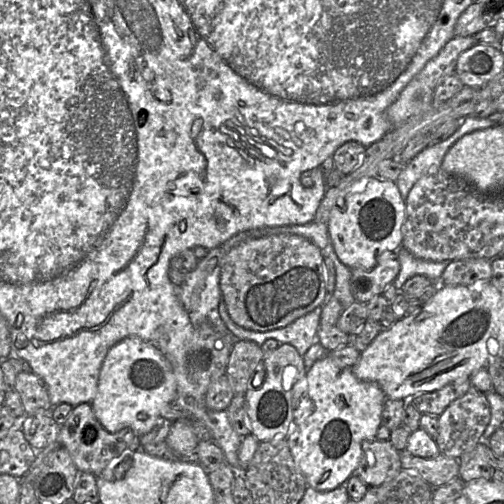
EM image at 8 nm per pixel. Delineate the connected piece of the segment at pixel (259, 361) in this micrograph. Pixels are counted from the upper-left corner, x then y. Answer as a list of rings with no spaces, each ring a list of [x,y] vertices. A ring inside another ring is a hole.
[[[236,340],[226,368],[226,374],[235,394],[245,394],[256,371],[263,367],[265,353],[253,341]]]

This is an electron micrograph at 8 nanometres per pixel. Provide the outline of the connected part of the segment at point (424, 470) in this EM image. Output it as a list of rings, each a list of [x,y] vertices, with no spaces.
[[[400,452],[402,470],[415,470],[432,487],[443,486],[459,478],[459,460],[442,454],[434,458],[421,458]]]

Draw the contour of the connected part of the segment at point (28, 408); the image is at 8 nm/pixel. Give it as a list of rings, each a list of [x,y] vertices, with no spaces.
[[[20,372],[16,375],[15,390],[19,393],[25,414],[37,410],[52,410],[48,390],[43,381],[33,372]]]

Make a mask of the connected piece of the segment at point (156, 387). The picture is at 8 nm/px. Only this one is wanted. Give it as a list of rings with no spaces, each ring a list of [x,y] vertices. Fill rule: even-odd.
[[[126,337],[107,352],[99,375],[97,394],[91,405],[101,425],[115,433],[130,428],[139,437],[149,433],[160,421],[162,409],[175,402],[177,382],[173,370],[151,342]]]

